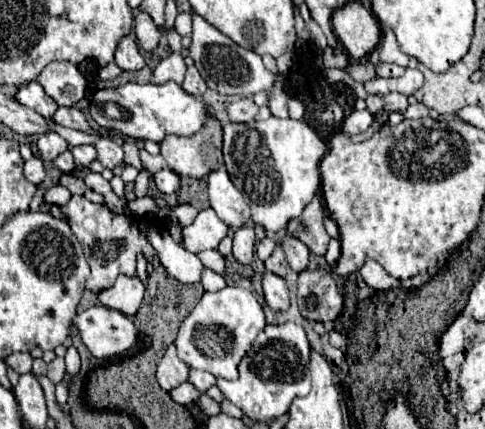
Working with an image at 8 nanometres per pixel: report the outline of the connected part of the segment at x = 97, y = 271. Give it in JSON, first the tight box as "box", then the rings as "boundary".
{"box":[62,196,156,294],"boundary":[[[72,196],[70,202],[66,206],[62,206],[62,210],[68,216],[72,232],[78,236],[78,240],[84,248],[86,260],[90,264],[92,274],[86,280],[86,288],[90,292],[98,294],[104,288],[110,288],[118,274],[134,276],[136,274],[136,256],[140,250],[144,252],[144,256],[148,256],[148,260],[156,258],[154,248],[148,244],[148,240],[138,230],[138,224],[140,224],[138,218],[128,220],[126,216],[118,216],[106,204],[94,204],[90,200],[86,200],[84,196]]]}

